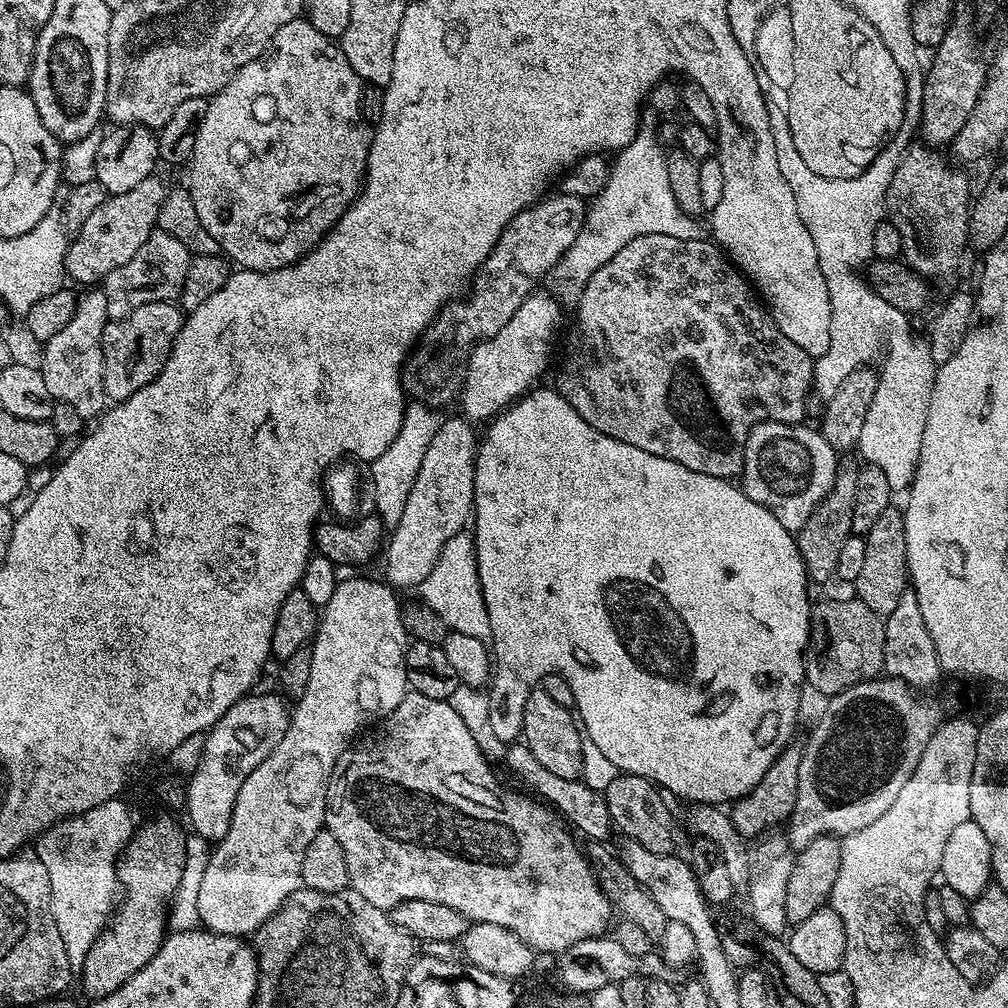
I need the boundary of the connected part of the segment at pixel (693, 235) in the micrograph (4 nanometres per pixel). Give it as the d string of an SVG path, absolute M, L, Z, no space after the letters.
M651 106L647 107L641 113L634 139L615 155L617 158L611 163L606 186L593 199L582 230L573 245L561 253L559 262L553 265L552 276L560 283L583 286L625 245L626 240L633 240L636 236L664 233L683 240L701 239L700 222L681 210L670 188L666 154L658 142L660 120L661 113Z

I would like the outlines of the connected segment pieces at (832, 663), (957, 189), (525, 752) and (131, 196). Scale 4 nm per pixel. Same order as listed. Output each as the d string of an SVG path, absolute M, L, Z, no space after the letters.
M859 598L820 600L811 605L808 651L804 658L807 687L831 698L884 672L884 620Z
M923 142L913 143L898 162L884 199L887 219L900 235L903 263L929 282L948 280L959 270L974 199L973 193L968 193L967 178L959 167L948 165L949 157L944 154Z
M523 742L513 743L511 747L508 752L508 768L525 784L523 785L525 789L533 788L528 790L535 793L543 803L555 809L581 837L589 836L587 839L592 842L604 842L609 839L608 832L611 833L613 827L603 791L592 789L580 778L576 780L558 778L557 775L546 770L546 767L538 762L538 758L534 758L534 754L530 754L528 745Z
M153 174L146 177L126 194L108 196L102 206L98 206L98 210L86 218L80 231L71 237L64 255L64 270L69 281L88 284L84 286L99 285L110 273L118 270L118 266L126 266L126 262L130 262L130 258L142 250L142 242L157 231L159 208L166 195L166 187L158 176Z

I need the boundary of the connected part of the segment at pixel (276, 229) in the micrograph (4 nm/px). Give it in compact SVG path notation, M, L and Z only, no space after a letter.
M297 18L286 22L286 26L282 26L282 30L274 34L267 52L246 62L246 66L242 66L242 70L238 70L234 78L230 78L228 85L208 100L206 118L202 118L202 126L198 126L198 138L194 138L194 150L186 165L188 171L186 189L194 202L199 221L209 231L209 236L214 238L219 251L237 269L246 272L273 272L288 264L295 264L301 256L320 243L320 237L340 221L342 214L360 195L364 167L368 161L374 131L370 120L368 124L367 118L364 117L364 108L360 105L360 99L364 96L360 87L362 81L343 56L339 43L333 37L314 30L314 26L306 18Z

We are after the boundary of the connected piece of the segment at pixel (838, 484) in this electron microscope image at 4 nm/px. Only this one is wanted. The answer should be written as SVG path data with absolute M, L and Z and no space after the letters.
M844 458L839 461L834 486L830 486L826 498L822 498L822 502L818 502L814 514L810 514L810 518L806 518L806 522L794 536L796 548L804 559L804 568L807 570L809 581L813 585L830 579L832 575L834 577L837 575L842 546L846 546L848 539L854 535L852 531L854 494L858 491L860 468L855 459L853 459L854 461L848 459L852 458Z

